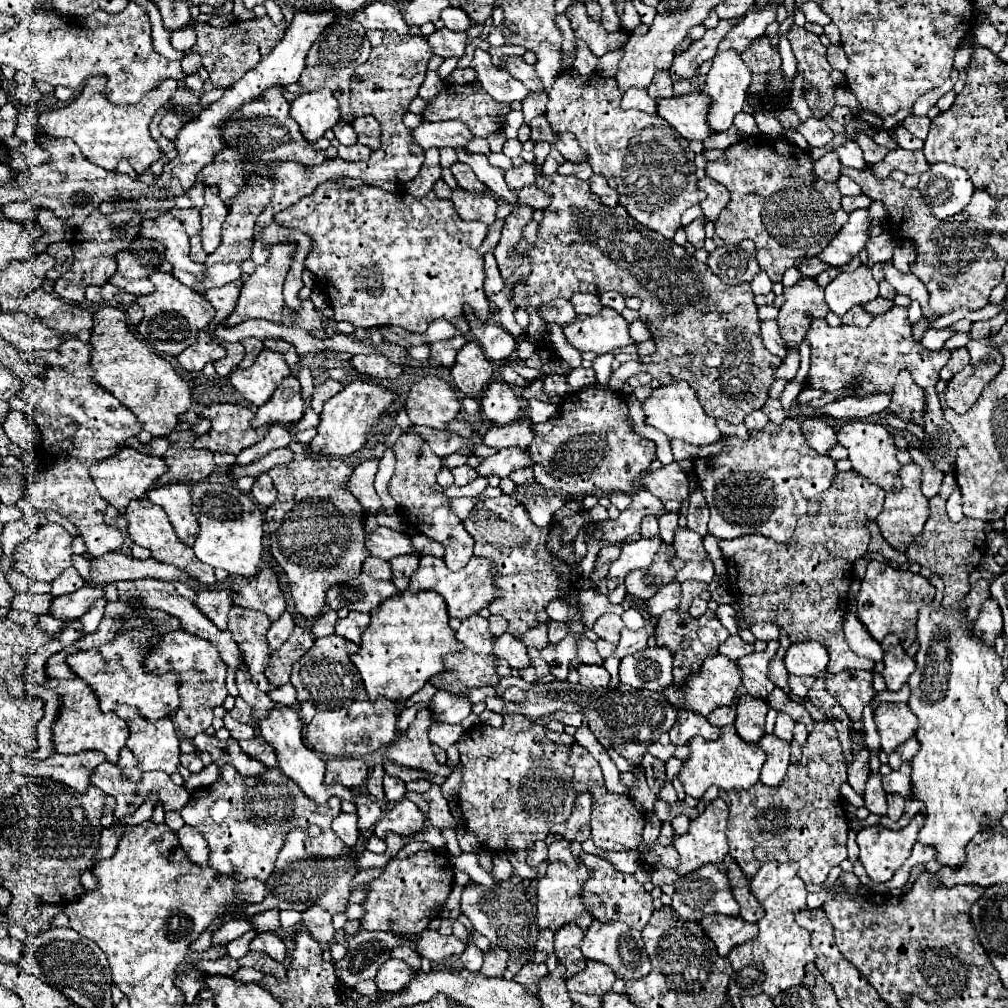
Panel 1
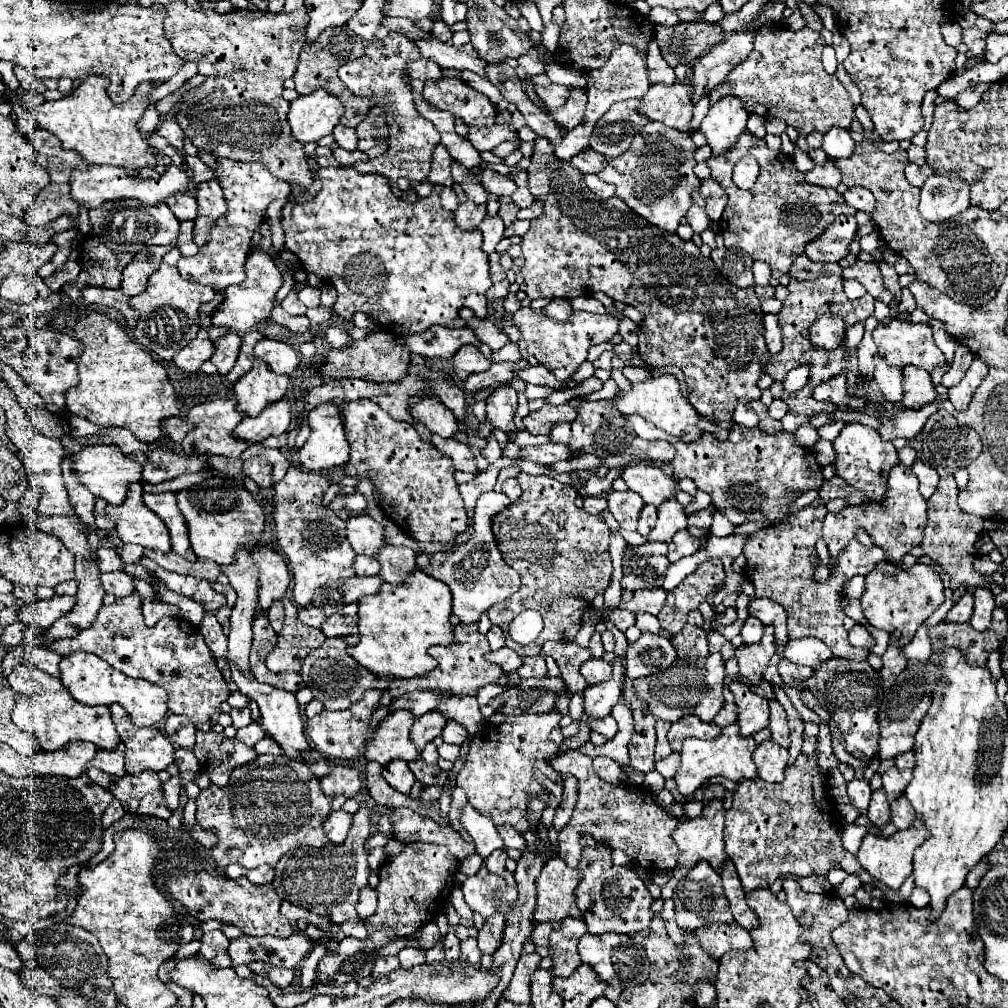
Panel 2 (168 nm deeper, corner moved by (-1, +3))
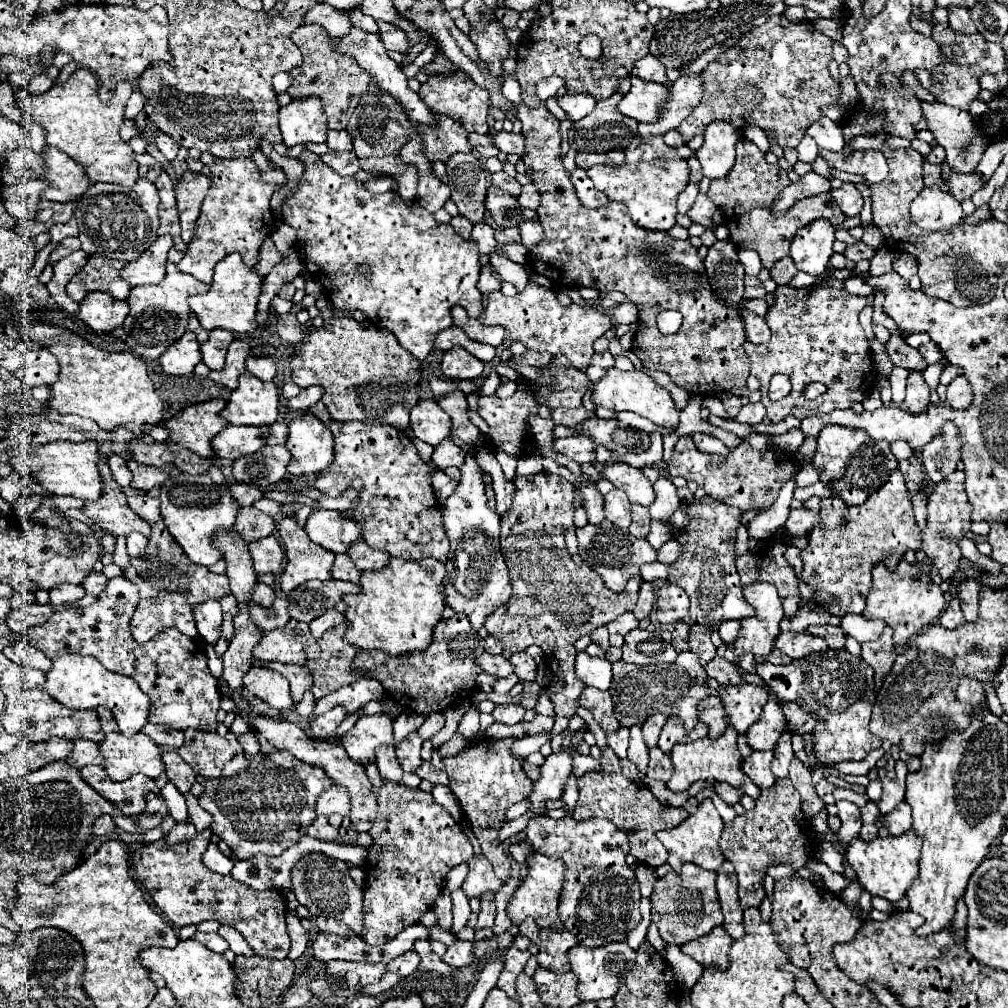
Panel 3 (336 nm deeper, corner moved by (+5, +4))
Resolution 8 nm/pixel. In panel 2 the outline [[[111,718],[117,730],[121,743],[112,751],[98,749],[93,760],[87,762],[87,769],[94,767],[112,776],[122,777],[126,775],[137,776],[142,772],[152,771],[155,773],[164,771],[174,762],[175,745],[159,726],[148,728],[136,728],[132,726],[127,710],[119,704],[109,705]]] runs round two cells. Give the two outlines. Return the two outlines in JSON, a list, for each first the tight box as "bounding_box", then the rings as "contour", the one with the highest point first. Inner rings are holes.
[{"bounding_box":[109,704,175,776],"contour":[[[119,704],[109,705],[111,718],[121,743],[125,745],[125,771],[137,776],[142,772],[164,771],[174,762],[175,745],[159,726],[136,728],[132,726],[127,710]]]},{"bounding_box":[87,743,126,776],"contour":[[[123,743],[117,745],[117,748],[112,751],[98,749],[93,760],[87,762],[87,769],[94,767],[112,776],[126,776],[124,755],[125,745]]]}]

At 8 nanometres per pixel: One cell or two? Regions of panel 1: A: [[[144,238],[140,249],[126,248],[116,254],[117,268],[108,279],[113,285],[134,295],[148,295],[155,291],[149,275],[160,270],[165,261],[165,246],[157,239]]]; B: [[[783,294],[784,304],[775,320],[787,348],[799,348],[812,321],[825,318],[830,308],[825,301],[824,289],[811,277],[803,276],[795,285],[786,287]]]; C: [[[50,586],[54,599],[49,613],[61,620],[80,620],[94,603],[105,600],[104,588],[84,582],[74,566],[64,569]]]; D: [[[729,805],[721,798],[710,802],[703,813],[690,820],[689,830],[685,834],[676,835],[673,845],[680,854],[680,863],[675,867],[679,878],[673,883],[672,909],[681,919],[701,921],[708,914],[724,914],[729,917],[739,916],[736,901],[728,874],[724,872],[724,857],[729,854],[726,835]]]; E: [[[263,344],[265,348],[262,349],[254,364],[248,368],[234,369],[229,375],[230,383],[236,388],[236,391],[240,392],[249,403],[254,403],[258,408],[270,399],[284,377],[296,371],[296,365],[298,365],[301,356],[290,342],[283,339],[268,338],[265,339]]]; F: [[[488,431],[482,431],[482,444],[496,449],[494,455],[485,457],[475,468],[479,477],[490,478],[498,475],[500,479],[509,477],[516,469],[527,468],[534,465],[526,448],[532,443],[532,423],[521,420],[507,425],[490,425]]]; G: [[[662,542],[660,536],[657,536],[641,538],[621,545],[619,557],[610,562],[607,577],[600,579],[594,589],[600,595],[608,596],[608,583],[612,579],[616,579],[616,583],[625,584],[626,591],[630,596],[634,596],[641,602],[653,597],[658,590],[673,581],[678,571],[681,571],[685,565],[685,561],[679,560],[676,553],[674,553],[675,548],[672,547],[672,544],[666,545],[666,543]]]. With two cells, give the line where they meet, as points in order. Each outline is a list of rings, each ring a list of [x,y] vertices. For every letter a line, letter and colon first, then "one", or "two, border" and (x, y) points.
A: one
B: one
C: two, border (86, 583), (68, 594), (54, 597)
D: two, border (721, 867), (708, 863), (696, 868), (692, 872), (679, 876)
E: two, border (265, 348), (272, 347), (277, 349), (283, 355), (285, 362), (292, 371)
F: two, border (525, 450), (512, 446), (501, 448), (498, 451)
G: two, border (662, 543), (657, 548), (650, 564), (645, 568), (635, 568), (625, 578), (625, 583)

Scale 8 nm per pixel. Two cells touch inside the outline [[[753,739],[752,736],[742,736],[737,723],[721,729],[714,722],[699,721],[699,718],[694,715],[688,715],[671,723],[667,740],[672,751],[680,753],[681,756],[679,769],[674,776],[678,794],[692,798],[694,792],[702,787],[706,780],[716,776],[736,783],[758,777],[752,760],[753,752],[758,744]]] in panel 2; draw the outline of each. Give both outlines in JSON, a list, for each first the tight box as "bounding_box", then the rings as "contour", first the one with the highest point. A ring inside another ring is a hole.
[{"bounding_box":[667,715,721,753],"contour":[[[694,715],[680,718],[671,723],[667,740],[671,745],[672,751],[680,753],[685,738],[700,738],[701,740],[709,740],[719,736],[721,727],[716,726],[714,722],[701,722]]]},{"bounding_box":[674,723,758,798],"contour":[[[737,723],[722,728],[719,736],[709,740],[685,738],[680,752],[681,763],[674,776],[678,794],[692,798],[694,792],[702,787],[706,780],[716,776],[727,778],[736,783],[744,779],[758,777],[755,763],[752,760],[753,752],[757,749],[758,744],[753,739],[752,736],[742,736]]]}]

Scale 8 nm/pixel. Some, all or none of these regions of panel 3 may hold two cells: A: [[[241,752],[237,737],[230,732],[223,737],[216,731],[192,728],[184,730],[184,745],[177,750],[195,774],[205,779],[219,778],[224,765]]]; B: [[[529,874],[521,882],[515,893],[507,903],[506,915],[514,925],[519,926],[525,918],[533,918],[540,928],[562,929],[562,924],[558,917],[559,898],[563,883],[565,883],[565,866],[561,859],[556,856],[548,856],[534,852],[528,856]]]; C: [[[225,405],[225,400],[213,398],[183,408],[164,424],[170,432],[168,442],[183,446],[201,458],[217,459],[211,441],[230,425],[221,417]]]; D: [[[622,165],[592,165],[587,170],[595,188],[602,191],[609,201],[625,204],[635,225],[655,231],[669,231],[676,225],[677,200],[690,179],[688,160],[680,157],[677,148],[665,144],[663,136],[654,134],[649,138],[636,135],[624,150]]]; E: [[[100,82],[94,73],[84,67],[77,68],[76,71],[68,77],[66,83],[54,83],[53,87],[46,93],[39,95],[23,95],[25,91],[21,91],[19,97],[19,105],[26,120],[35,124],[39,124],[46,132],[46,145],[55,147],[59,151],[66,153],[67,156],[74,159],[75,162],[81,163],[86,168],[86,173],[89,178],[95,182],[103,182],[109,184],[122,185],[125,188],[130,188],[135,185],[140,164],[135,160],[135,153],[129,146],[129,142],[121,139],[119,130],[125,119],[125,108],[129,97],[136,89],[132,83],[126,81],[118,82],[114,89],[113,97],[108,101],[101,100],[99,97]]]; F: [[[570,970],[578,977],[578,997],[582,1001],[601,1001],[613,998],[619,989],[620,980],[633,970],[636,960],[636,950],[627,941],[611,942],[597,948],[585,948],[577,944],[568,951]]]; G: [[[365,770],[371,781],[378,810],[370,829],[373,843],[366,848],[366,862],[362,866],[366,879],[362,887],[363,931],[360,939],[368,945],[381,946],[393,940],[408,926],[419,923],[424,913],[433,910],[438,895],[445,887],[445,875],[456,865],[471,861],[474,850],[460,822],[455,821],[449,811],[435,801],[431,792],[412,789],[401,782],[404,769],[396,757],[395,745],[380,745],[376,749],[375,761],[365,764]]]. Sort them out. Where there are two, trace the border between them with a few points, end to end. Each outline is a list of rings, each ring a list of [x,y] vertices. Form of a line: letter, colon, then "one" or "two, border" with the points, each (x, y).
A: one
B: one
C: one
D: one
E: one
F: one
G: two, border (374, 762), (378, 772), (387, 780), (401, 783)

